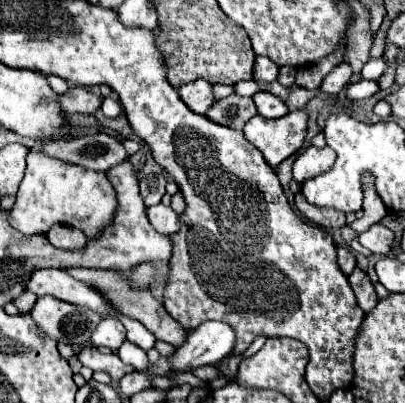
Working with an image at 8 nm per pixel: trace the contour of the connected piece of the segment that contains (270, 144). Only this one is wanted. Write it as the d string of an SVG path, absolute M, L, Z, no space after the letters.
M293 111L279 119L265 119L255 115L245 125L245 137L265 157L271 167L277 167L283 159L297 153L305 141L309 115L305 111Z

